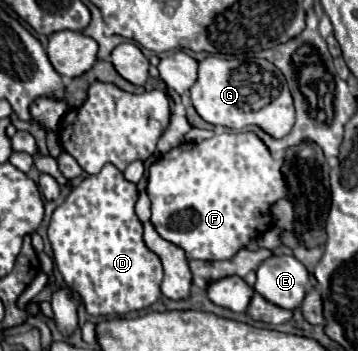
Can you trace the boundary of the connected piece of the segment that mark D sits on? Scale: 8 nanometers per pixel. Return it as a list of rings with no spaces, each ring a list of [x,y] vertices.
[[[105,164],[99,174],[83,178],[79,186],[75,186],[63,204],[59,204],[51,216],[49,224],[49,242],[53,246],[55,266],[61,272],[65,284],[81,296],[81,302],[89,316],[123,316],[133,310],[143,310],[155,304],[161,298],[161,280],[163,268],[161,260],[155,252],[151,252],[143,242],[143,224],[135,214],[137,202],[137,186],[125,180],[123,172],[113,164]]]

